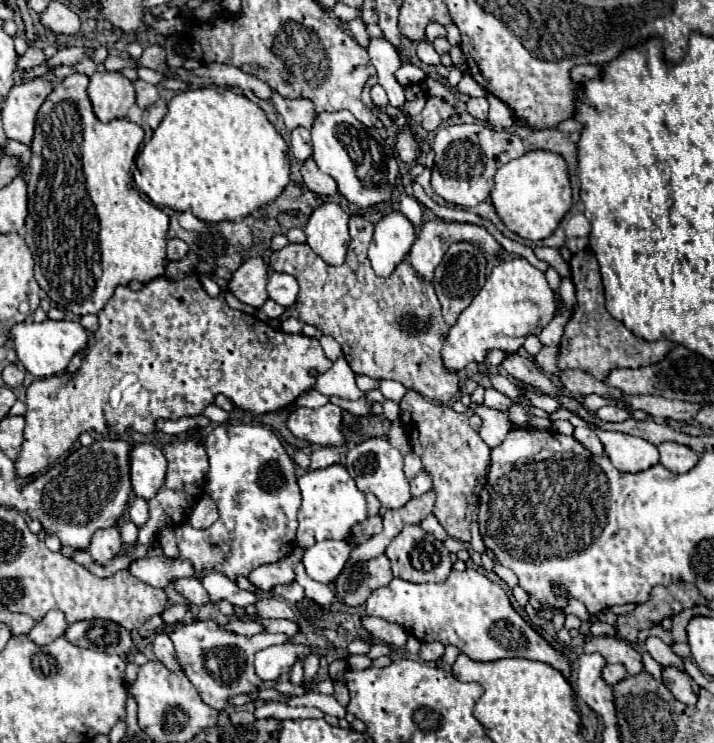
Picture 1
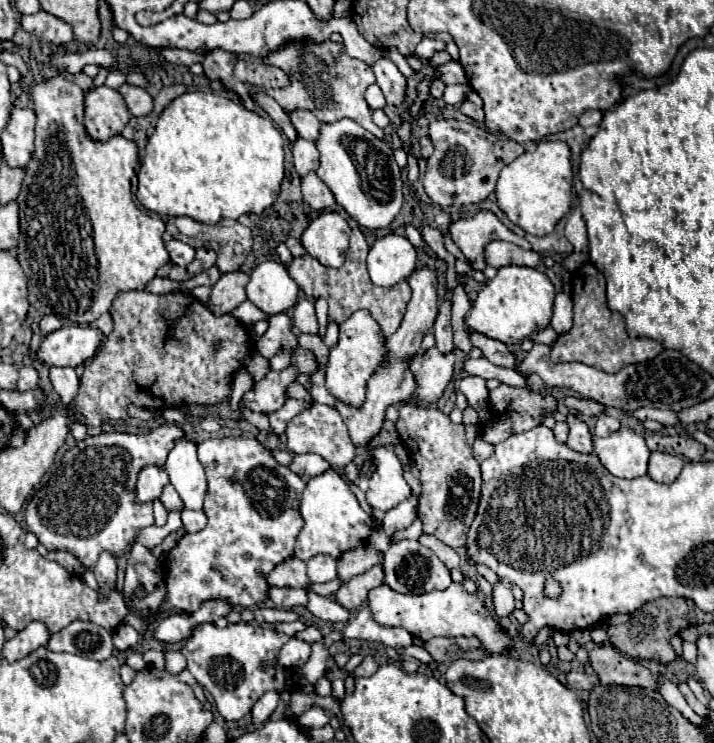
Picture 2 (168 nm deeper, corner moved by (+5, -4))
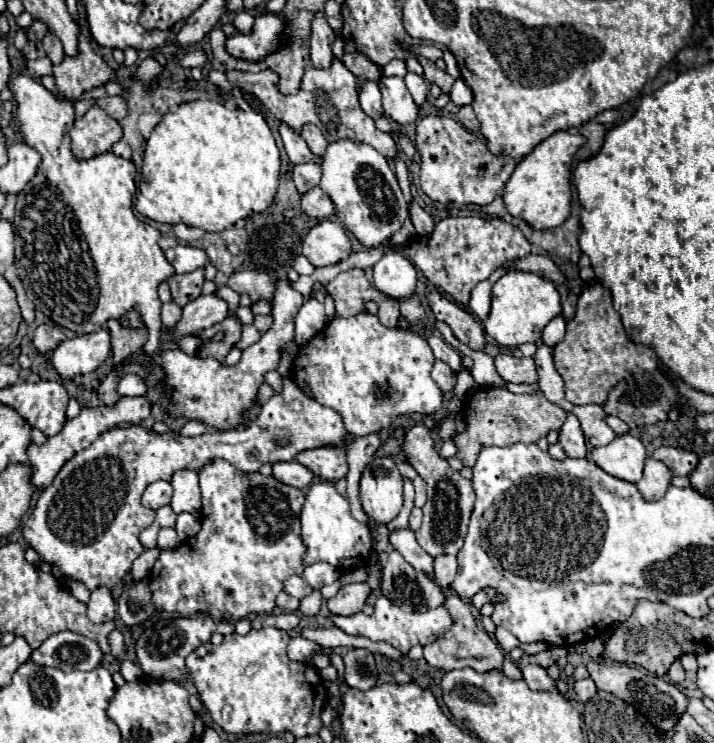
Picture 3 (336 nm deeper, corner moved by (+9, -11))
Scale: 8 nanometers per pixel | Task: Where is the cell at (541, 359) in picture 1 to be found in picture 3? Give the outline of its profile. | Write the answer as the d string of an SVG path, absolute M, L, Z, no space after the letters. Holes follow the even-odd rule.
M503 387L477 389L465 403L463 415L467 429L455 437L455 443L457 443L457 457L467 467L473 467L477 455L481 453L481 447L509 447L519 441L535 443L551 429L559 431L565 421L565 411L559 405L547 401L541 391L515 395Z

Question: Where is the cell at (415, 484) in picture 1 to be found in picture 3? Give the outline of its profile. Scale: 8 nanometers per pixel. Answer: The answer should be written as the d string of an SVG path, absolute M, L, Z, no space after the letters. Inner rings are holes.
M401 527L401 529L393 529L389 531L389 545L393 549L397 549L417 571L425 571L427 575L433 577L433 557L427 555L417 539L415 539L415 533L409 529L409 527Z

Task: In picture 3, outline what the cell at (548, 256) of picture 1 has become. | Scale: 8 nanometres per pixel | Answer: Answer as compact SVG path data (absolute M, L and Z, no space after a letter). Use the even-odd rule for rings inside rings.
M449 217L449 219L443 219L435 225L435 231L433 235L429 237L421 237L419 241L411 239L409 243L405 243L403 247L403 255L415 263L415 267L419 267L423 271L423 275L435 285L435 287L441 287L443 291L447 291L449 295L453 295L453 299L461 305L467 305L469 301L469 293L471 289L487 279L499 263L503 261L509 261L509 259L517 259L517 257L525 257L529 255L529 241L523 237L523 233L519 229L515 229L513 225L505 223L503 219L483 219L483 217Z

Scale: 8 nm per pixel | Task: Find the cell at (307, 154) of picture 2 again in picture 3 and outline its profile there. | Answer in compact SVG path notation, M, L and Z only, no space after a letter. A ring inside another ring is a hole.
M299 163L293 167L293 181L299 193L305 193L319 185L321 167L317 163Z

